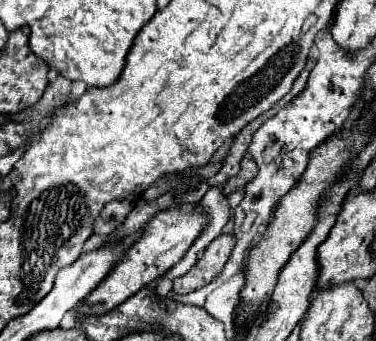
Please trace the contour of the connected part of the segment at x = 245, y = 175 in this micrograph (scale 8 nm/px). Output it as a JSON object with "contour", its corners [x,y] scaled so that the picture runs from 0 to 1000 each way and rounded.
{"contour":[[[654,457],[654,463],[644,469],[644,493],[638,493],[638,504],[596,540],[596,557],[590,557],[590,563],[606,575],[606,569],[617,569],[622,557],[649,551],[649,545],[654,545],[654,540],[681,516],[681,504],[686,504],[681,475],[676,475],[665,457]]]}

